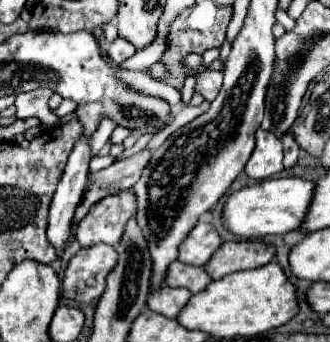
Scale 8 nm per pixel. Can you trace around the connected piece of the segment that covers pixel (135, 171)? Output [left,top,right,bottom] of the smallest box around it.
[75,149,151,225]

